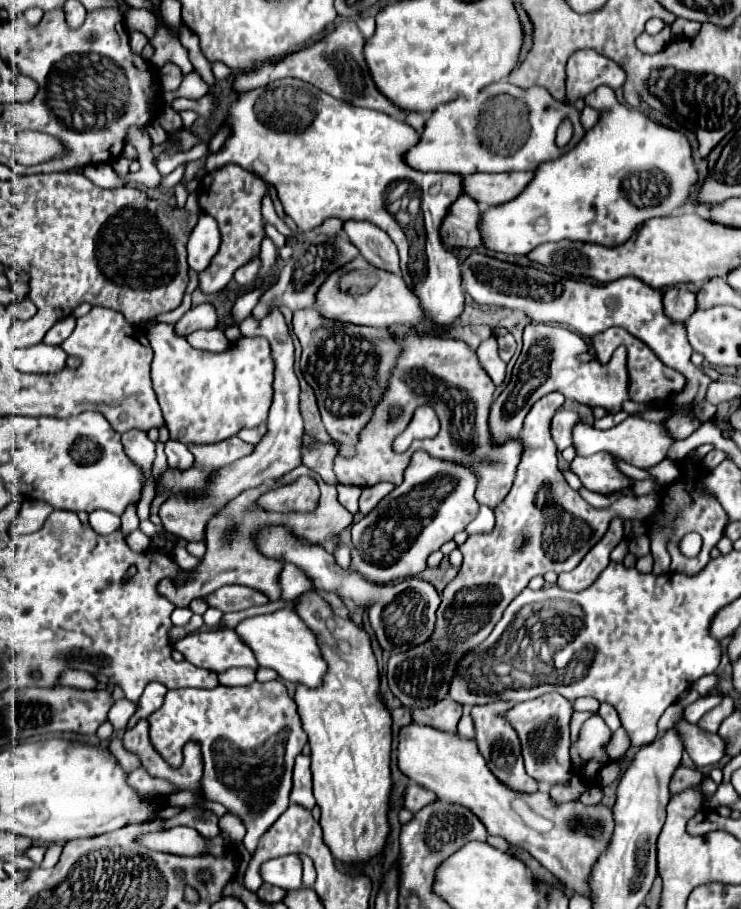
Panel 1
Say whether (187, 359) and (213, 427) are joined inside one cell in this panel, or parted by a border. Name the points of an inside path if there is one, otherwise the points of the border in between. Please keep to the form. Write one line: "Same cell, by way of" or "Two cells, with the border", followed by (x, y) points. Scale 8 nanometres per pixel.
Same cell, by way of (213, 381)

